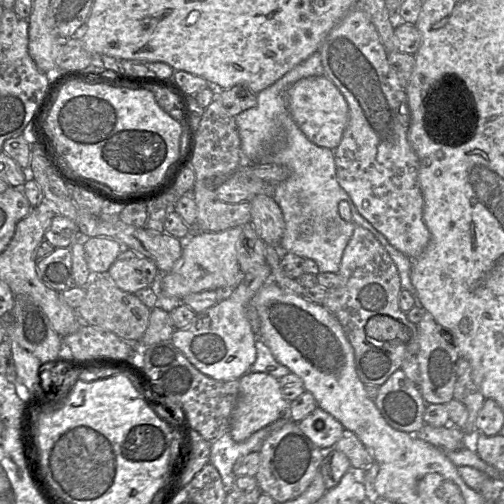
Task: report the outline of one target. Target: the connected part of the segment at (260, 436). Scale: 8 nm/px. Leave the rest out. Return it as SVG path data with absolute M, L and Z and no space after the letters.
M289 408L287 416L282 416L277 421L255 432L244 442L236 443L233 441L229 432L224 433L212 442L210 463L220 474L225 493L229 493L235 488L235 480L237 477L233 474L233 466L236 460L251 452L259 452L264 440L287 422L293 422L289 419Z

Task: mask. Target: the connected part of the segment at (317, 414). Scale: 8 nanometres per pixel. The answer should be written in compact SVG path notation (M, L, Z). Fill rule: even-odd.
M317 407L298 423L300 430L319 449L333 446L342 436L344 427L331 414Z

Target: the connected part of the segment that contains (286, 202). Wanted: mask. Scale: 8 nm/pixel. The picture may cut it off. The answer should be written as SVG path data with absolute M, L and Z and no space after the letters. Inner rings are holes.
M317 51L311 54L306 60L296 65L274 84L260 91L257 94L256 106L241 112L235 117L241 139L241 152L246 162L251 164L279 164L286 166L290 170L290 175L286 180L275 183L274 185L274 200L279 205L285 222L285 231L281 238L279 249L281 252L292 252L303 258L314 260L318 265L319 273L338 273L344 250L354 230L356 227L360 226L371 232L385 248L397 267L401 288L406 289L411 293L415 299L415 305L417 307L423 308L416 289L411 282L413 260L392 246L383 234L376 230L371 223L361 216L350 196L339 185L336 174L334 151L329 148L320 147L311 142L298 127L288 110L286 99L287 90L294 83L303 78L322 75L324 75L324 67L321 54ZM341 201L346 201L348 203L351 211L351 220L345 220L340 216L338 205ZM330 219L333 219L337 224L337 236L333 240L328 240L327 231L325 229L325 224Z

